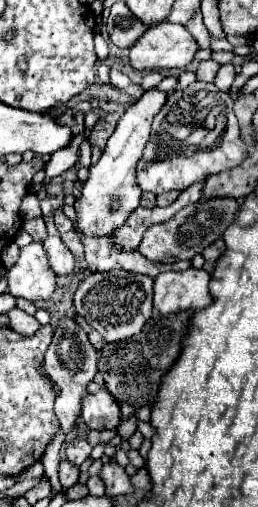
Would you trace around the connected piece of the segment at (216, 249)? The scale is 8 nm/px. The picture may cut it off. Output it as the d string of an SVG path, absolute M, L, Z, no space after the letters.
M220 239L220 241L212 243L208 249L204 249L204 259L206 259L208 263L214 263L220 255L224 255L224 249L226 249L226 245L224 245L224 241Z

